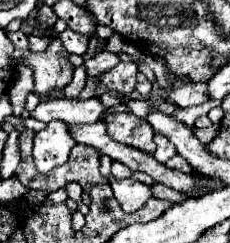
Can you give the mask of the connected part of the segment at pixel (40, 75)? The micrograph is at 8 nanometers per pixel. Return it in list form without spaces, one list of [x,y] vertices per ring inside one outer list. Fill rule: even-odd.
[[[55,36],[43,52],[27,52],[23,64],[33,68],[37,96],[47,94],[49,90],[65,88],[73,78],[73,64],[69,62],[69,52],[63,48],[61,40]]]

